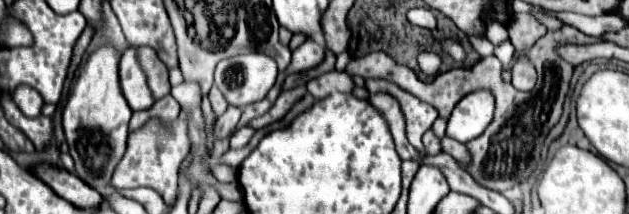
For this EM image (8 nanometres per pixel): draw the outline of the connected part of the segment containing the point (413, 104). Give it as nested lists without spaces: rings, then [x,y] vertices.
[[[367,79],[367,89],[369,89],[369,93],[383,91],[387,95],[393,95],[399,101],[399,107],[403,107],[407,139],[417,151],[425,153],[421,137],[423,137],[425,131],[431,129],[433,121],[437,119],[437,111],[431,105],[427,105],[427,103],[419,101],[417,97],[413,97],[411,93],[407,93],[407,91],[399,89],[397,85],[393,85],[389,81],[383,81],[383,79]]]

